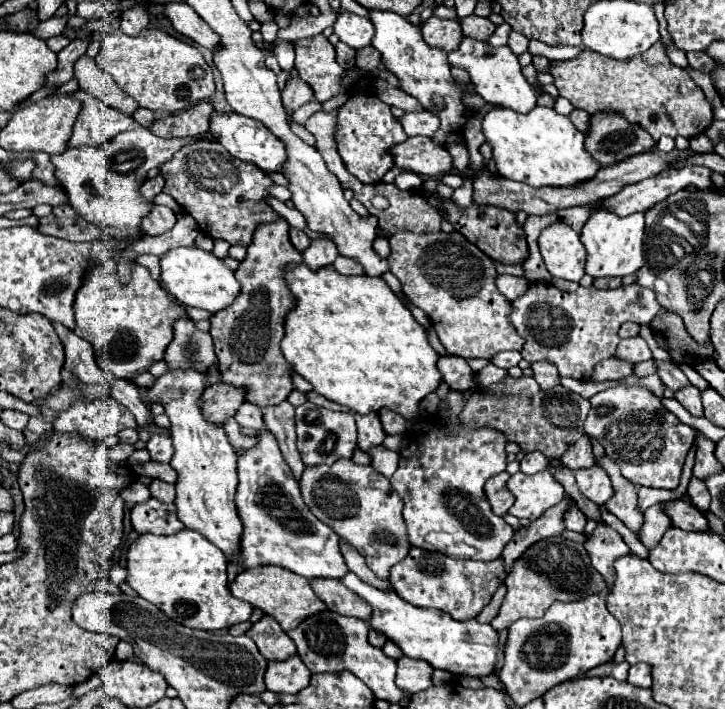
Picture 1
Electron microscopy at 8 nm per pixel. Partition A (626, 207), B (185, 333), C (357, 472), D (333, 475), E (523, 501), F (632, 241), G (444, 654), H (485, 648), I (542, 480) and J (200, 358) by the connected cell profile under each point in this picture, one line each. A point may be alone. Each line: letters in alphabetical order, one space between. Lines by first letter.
A
B J
C D
E I
F
G H

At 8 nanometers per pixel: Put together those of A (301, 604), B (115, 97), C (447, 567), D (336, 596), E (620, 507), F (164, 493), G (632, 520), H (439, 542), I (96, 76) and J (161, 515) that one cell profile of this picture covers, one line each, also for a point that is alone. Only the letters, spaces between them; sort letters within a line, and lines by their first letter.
A
B I
C
D
E G
F
H
J

